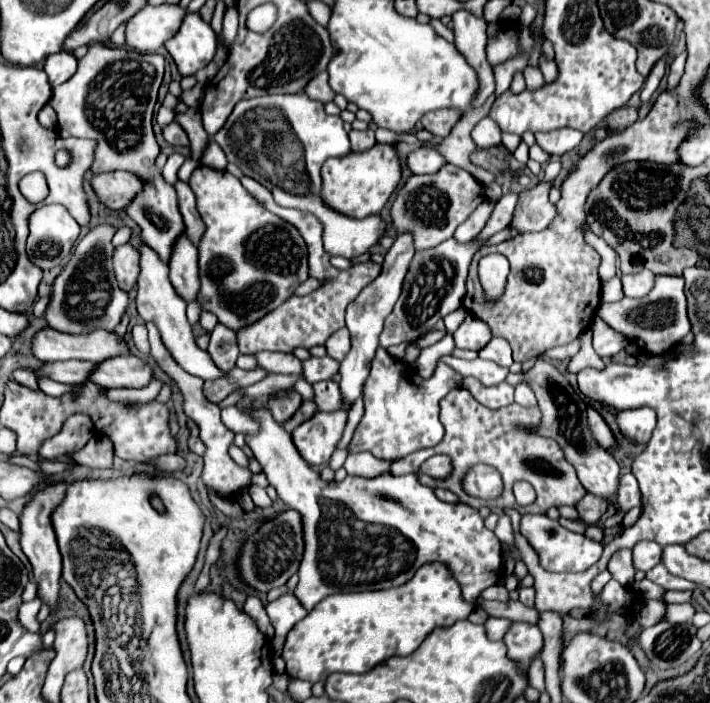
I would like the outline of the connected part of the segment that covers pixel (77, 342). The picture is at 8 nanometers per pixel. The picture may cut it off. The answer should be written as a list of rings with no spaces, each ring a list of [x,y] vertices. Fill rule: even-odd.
[[[45,328],[33,338],[33,354],[41,362],[89,360],[101,364],[111,356],[129,354],[129,344],[115,332],[99,330],[83,336],[71,336],[65,332],[55,332],[53,328]]]

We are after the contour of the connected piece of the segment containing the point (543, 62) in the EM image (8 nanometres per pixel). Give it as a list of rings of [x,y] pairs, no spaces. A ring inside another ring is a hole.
[[[541,48],[541,52],[539,52],[539,68],[541,68],[543,76],[545,76],[545,82],[553,82],[553,80],[557,78],[557,66],[555,66],[553,60],[545,58],[543,48]]]

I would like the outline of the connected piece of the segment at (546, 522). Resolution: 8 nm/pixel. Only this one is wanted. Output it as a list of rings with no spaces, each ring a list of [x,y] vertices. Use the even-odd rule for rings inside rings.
[[[523,514],[521,516],[521,534],[535,548],[539,556],[539,564],[547,572],[585,572],[593,564],[599,562],[603,554],[603,544],[587,538],[585,534],[575,534],[559,524],[559,520],[549,518],[547,514]]]

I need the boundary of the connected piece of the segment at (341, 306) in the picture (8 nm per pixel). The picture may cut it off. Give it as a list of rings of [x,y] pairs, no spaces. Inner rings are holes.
[[[241,176],[241,184],[247,188],[247,192],[257,198],[265,208],[269,208],[273,214],[281,216],[283,220],[291,222],[303,236],[303,240],[307,242],[309,248],[309,276],[323,280],[323,288],[317,288],[317,292],[311,292],[307,296],[291,296],[291,300],[287,300],[283,306],[271,310],[267,316],[263,316],[261,320],[257,320],[255,324],[243,326],[237,332],[237,342],[239,342],[239,352],[241,354],[253,354],[259,350],[271,350],[271,352],[285,352],[285,354],[293,354],[295,348],[303,346],[303,348],[313,348],[319,344],[325,344],[325,340],[339,328],[345,326],[345,308],[347,304],[351,304],[355,300],[355,296],[369,284],[373,282],[379,272],[381,266],[375,262],[365,262],[365,264],[357,264],[349,270],[337,270],[329,264],[329,256],[323,250],[323,242],[321,242],[321,222],[315,216],[307,216],[305,212],[299,210],[291,210],[291,208],[283,208],[279,204],[275,204],[273,194],[259,182],[255,182],[253,178]]]

